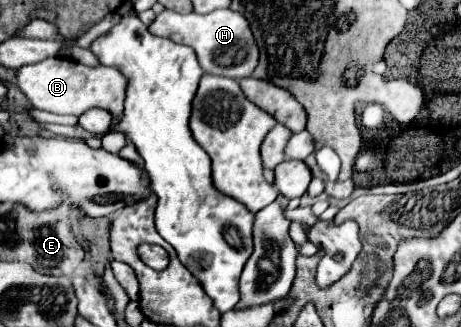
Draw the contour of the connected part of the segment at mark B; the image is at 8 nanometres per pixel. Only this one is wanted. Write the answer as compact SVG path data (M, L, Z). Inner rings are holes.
M49 57L33 65L23 65L17 69L17 87L25 93L29 103L37 109L51 111L57 115L81 115L91 107L109 109L119 115L123 111L125 85L127 79L113 67L87 67L79 61L65 57Z

